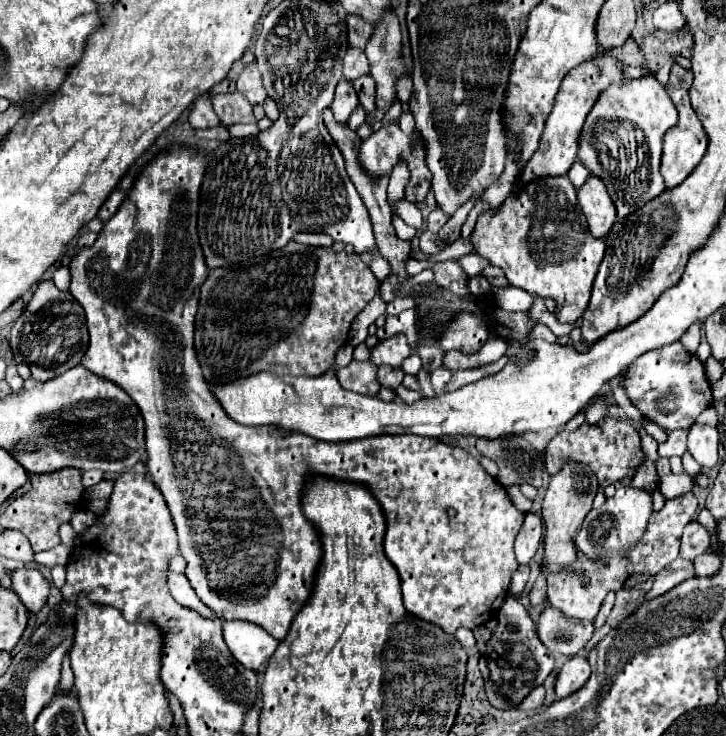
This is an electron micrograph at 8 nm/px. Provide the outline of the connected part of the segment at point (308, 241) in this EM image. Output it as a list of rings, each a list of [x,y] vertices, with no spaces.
[[[297,233],[295,237],[293,237],[295,241],[299,241],[299,243],[303,243],[303,245],[333,245],[333,239],[329,237],[329,235],[323,235],[323,233]]]

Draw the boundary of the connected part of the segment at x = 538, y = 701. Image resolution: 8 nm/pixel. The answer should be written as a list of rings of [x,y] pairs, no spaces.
[[[535,687],[521,703],[519,703],[519,711],[535,711],[537,707],[543,705],[543,699],[545,699],[545,689],[543,687]]]

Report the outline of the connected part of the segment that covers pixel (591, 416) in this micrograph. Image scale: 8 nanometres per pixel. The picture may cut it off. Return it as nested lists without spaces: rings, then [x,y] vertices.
[[[597,399],[593,405],[589,405],[587,409],[585,409],[585,421],[599,421],[599,419],[603,419],[603,413],[605,413],[605,409],[607,409],[607,405],[603,403],[603,399]]]

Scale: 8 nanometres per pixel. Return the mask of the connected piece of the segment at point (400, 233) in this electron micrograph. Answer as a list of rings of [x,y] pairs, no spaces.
[[[399,217],[393,221],[393,225],[395,225],[397,237],[399,237],[401,241],[411,241],[411,239],[415,237],[415,229],[413,229],[413,227],[409,227],[409,225],[405,225]]]

